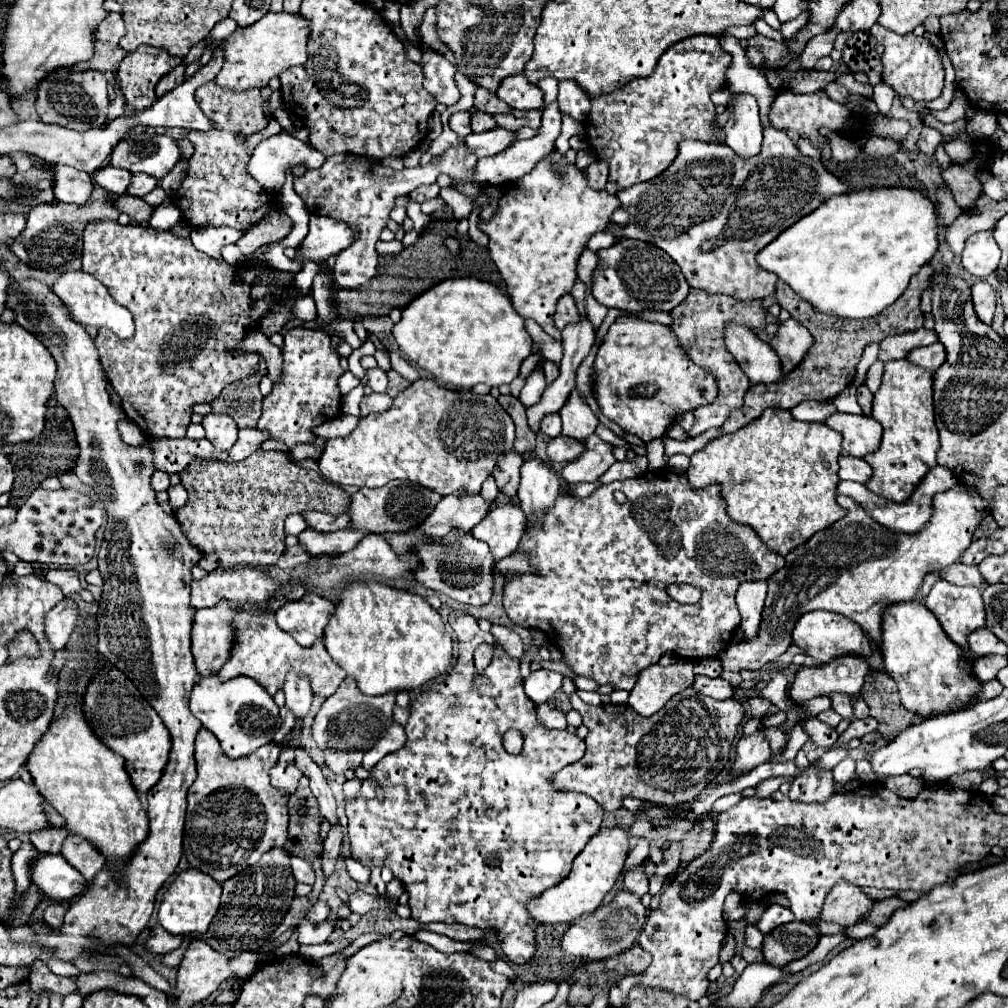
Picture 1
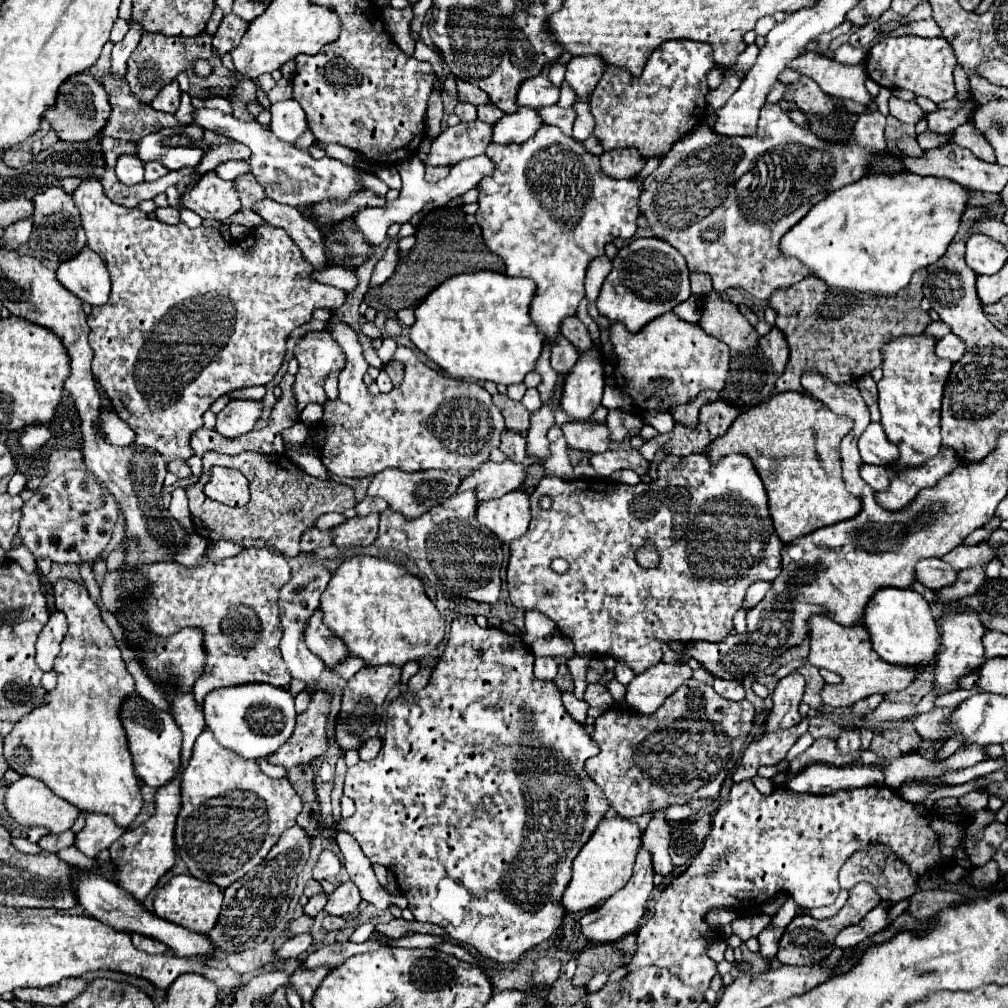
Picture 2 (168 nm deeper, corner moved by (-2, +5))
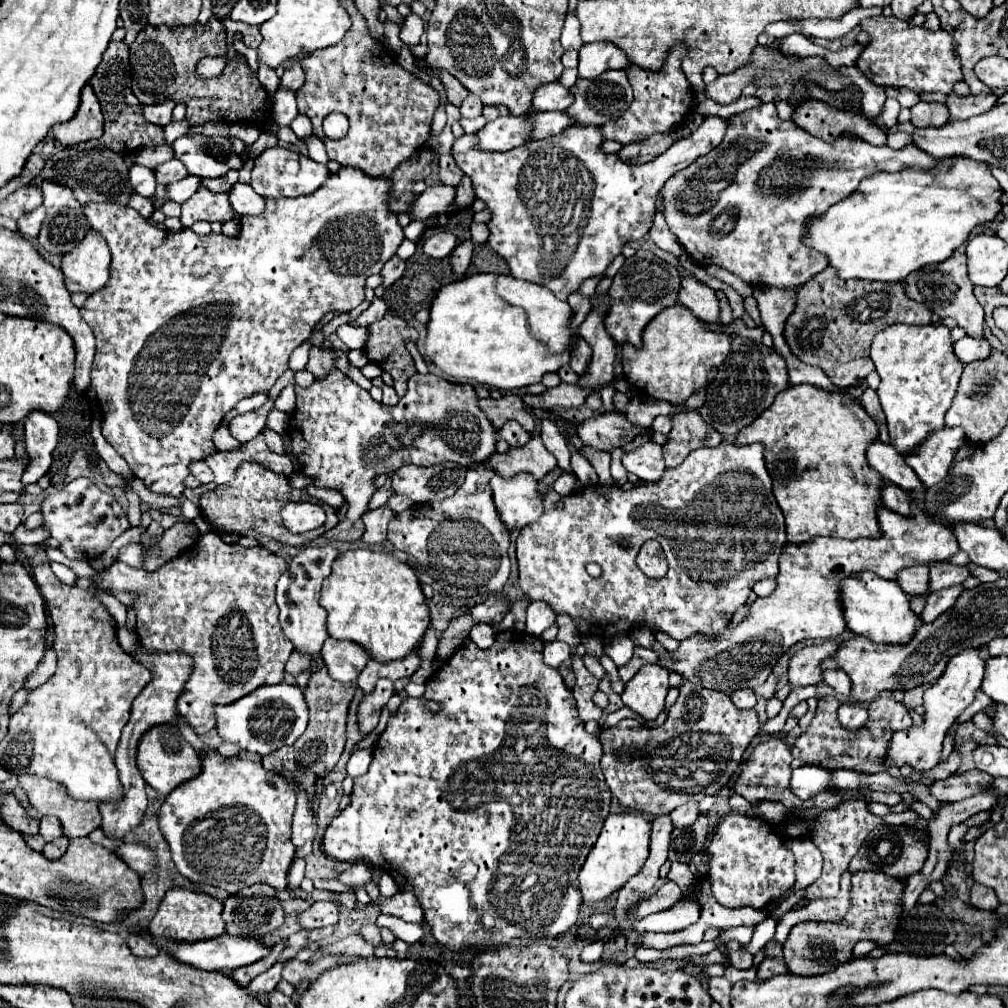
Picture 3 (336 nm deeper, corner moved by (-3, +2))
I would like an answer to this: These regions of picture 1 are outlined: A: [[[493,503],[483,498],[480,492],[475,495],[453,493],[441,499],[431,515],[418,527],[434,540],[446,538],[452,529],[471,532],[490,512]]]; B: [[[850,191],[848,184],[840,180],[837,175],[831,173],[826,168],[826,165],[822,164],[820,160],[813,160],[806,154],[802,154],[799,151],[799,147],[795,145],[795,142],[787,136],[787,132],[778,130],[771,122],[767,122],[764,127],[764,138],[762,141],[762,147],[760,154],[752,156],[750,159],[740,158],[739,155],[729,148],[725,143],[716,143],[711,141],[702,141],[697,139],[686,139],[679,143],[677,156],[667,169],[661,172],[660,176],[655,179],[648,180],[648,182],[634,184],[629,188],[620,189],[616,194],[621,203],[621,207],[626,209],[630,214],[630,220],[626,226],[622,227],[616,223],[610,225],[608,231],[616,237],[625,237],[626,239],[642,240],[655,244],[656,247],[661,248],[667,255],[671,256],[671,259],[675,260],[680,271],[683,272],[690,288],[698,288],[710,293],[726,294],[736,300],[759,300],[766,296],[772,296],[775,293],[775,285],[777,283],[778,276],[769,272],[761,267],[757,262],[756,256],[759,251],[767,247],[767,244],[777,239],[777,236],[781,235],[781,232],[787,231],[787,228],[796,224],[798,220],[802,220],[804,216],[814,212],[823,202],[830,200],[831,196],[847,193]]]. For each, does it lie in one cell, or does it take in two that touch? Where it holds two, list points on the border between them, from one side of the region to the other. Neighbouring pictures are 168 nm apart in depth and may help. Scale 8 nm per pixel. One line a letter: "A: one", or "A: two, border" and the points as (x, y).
A: one
B: one

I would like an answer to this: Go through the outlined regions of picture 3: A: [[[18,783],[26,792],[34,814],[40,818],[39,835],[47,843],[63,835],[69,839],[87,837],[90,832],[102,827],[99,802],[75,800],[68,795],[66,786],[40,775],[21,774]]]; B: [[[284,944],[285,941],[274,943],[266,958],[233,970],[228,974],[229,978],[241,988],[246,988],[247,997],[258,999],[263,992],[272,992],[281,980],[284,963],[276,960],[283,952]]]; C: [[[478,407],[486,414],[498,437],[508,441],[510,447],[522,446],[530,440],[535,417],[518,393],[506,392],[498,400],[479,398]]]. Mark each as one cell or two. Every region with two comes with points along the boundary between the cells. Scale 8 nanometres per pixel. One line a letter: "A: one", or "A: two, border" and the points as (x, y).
A: two, border (40, 818), (43, 815), (55, 816), (62, 826), (63, 834)
B: two, border (276, 962), (260, 973), (245, 987)
C: two, border (497, 431), (508, 420), (515, 419), (530, 433)

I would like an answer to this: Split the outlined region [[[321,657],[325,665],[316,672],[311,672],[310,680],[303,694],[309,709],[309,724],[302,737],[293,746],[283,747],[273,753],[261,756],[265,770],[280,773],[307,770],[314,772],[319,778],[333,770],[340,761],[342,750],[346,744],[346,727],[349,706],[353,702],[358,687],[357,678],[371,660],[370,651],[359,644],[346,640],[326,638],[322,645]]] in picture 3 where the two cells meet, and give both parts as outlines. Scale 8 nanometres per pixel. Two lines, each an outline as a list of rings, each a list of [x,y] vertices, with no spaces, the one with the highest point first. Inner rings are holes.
[[[332,637],[324,641],[321,655],[328,674],[338,682],[357,682],[359,674],[371,660],[370,651],[363,649],[359,644]]]
[[[326,665],[316,672],[311,672],[310,680],[303,694],[309,709],[309,724],[302,737],[293,746],[283,747],[273,753],[261,756],[262,767],[265,770],[280,773],[282,771],[296,772],[307,770],[314,772],[319,778],[333,770],[340,761],[342,750],[346,744],[346,727],[349,706],[353,702],[358,682],[338,682],[328,674]]]

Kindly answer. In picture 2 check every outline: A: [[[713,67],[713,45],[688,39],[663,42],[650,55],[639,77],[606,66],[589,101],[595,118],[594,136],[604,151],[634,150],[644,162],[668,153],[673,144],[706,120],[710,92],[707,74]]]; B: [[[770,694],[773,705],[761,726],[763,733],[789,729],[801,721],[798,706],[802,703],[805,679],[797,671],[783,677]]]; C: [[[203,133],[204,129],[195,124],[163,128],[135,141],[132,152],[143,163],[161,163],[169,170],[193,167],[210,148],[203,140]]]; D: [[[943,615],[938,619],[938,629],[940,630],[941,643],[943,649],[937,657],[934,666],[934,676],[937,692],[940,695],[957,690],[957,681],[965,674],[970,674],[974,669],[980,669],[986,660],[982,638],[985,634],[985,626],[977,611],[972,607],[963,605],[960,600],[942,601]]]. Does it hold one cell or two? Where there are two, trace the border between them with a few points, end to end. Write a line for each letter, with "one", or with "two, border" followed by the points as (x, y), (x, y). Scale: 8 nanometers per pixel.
A: one
B: one
C: one
D: one

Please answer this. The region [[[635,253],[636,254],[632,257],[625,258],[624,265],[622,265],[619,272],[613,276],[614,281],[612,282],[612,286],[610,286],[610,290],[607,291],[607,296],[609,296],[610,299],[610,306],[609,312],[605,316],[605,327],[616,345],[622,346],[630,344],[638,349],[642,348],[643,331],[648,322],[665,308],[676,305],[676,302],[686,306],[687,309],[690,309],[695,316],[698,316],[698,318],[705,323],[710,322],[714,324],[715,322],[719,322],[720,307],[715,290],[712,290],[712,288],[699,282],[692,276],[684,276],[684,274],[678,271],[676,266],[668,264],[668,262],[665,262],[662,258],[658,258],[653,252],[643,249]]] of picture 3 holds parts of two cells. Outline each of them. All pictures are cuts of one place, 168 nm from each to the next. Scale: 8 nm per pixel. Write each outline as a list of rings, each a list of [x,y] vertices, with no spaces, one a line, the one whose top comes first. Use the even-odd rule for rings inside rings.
[[[638,250],[632,257],[625,258],[624,265],[613,276],[612,286],[607,291],[609,312],[605,316],[605,327],[617,345],[630,344],[636,348],[643,346],[643,331],[656,314],[676,305],[681,283],[676,266],[668,264],[648,250]]]
[[[680,274],[678,302],[705,323],[719,322],[720,307],[716,291],[692,276]]]

